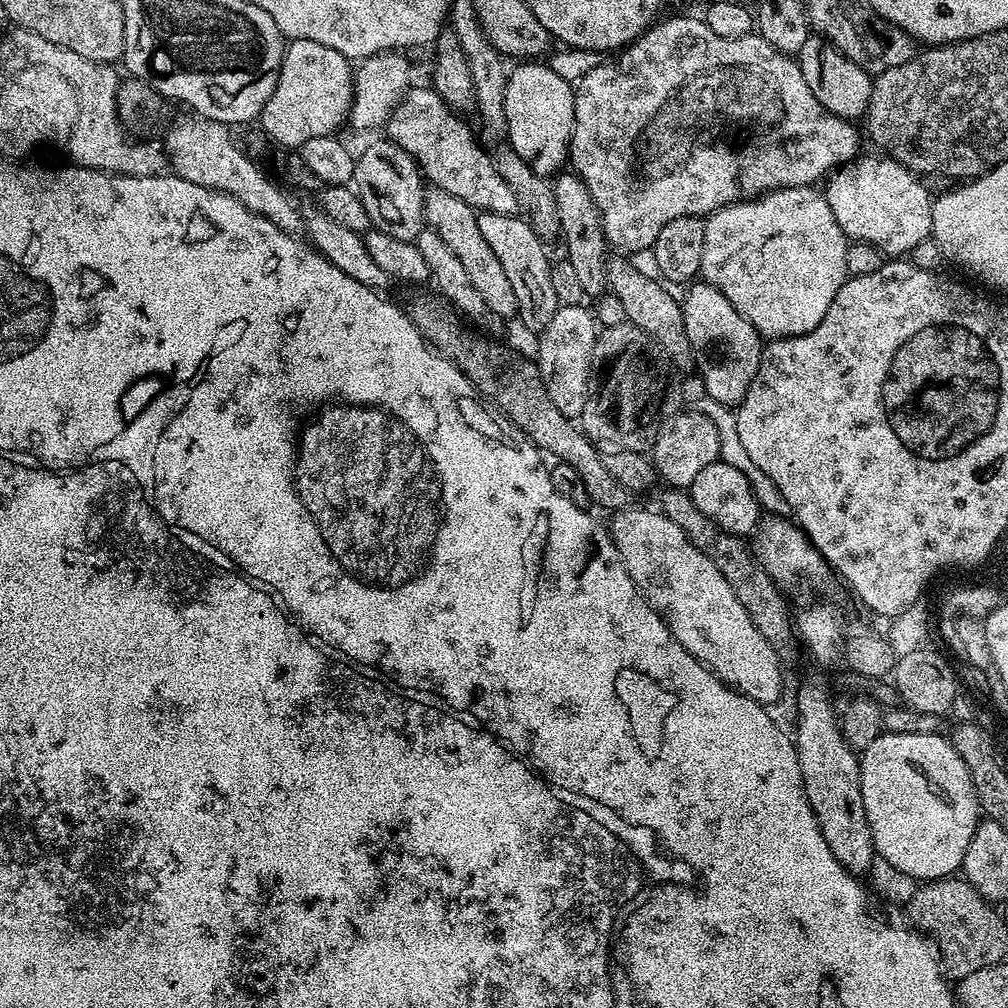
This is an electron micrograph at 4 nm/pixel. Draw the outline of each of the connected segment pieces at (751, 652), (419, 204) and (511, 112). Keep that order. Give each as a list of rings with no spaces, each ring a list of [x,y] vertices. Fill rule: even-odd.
[[[629,506],[617,511],[610,523],[612,541],[616,543],[616,549],[620,560],[626,566],[630,578],[636,587],[653,608],[664,617],[668,629],[674,634],[678,642],[692,655],[698,663],[709,668],[723,684],[727,684],[741,696],[749,696],[759,704],[773,706],[780,700],[784,692],[784,672],[780,655],[762,638],[758,626],[750,622],[750,614],[746,614],[746,606],[738,602],[730,582],[722,578],[722,570],[714,566],[714,562],[684,533],[682,526],[674,523],[663,511],[651,512],[648,508],[636,508]]]
[[[381,138],[373,144],[368,144],[364,148],[364,153],[356,156],[356,169],[352,175],[354,181],[354,191],[356,197],[366,206],[366,214],[370,221],[371,227],[382,234],[390,234],[390,238],[399,240],[415,241],[418,234],[424,227],[426,221],[424,218],[424,198],[426,195],[426,181],[421,173],[420,167],[392,140]]]
[[[520,62],[515,69],[514,67],[508,73],[508,85],[506,86],[506,118],[508,119],[508,141],[512,143],[512,148],[523,160],[528,163],[530,170],[537,172],[539,176],[552,178],[557,175],[565,167],[566,161],[570,156],[570,145],[572,142],[572,131],[574,130],[574,102],[576,101],[576,93],[573,85],[566,83],[562,78],[558,78],[558,74],[554,74],[554,70],[548,68],[544,62]]]

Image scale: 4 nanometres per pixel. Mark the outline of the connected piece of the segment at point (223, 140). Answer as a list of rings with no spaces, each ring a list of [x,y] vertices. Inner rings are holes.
[[[184,114],[168,128],[162,139],[162,147],[170,161],[170,168],[175,175],[196,186],[215,188],[217,192],[227,192],[242,206],[254,214],[274,222],[282,230],[293,234],[302,228],[302,212],[299,207],[288,201],[288,196],[232,141],[229,125],[208,120],[205,116]]]

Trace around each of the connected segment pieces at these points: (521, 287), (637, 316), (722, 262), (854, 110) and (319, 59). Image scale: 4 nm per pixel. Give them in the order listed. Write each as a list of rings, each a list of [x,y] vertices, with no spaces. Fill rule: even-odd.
[[[481,212],[477,215],[478,230],[482,230],[482,238],[490,242],[490,250],[502,262],[502,270],[506,270],[506,278],[510,278],[510,286],[514,286],[514,298],[518,320],[528,328],[539,330],[546,321],[556,313],[557,302],[554,298],[554,286],[550,286],[550,259],[545,241],[532,229],[527,219],[519,215],[507,216],[493,212]]]
[[[623,255],[614,256],[606,264],[608,288],[622,302],[625,321],[644,331],[677,369],[691,369],[693,367],[692,351],[686,338],[686,326],[680,309],[681,301],[677,297],[675,300],[667,292],[669,289],[660,280],[646,278],[646,274],[634,270],[631,259],[625,258]]]
[[[815,187],[780,188],[776,192],[765,192],[755,200],[741,200],[738,204],[728,204],[704,220],[704,229],[706,242],[702,245],[700,267],[703,283],[713,284],[720,290],[730,300],[730,306],[734,306],[734,310],[742,314],[742,318],[746,318],[746,322],[750,322],[750,326],[754,326],[754,330],[759,332],[761,337],[781,340],[783,336],[805,336],[807,332],[814,330],[814,326],[818,326],[818,322],[822,322],[822,318],[826,318],[826,310],[830,310],[830,302],[834,302],[834,294],[838,294],[844,281],[849,279],[846,270],[846,252],[850,241],[838,226],[838,222],[834,222],[834,210],[830,210],[823,191]]]
[[[810,34],[806,38],[806,46],[798,53],[798,63],[802,70],[802,78],[806,78],[806,86],[830,110],[830,114],[841,116],[844,120],[855,121],[856,116],[863,117],[868,111],[873,77],[862,66],[850,62],[846,54],[842,54],[832,45],[830,40],[819,34]]]
[[[294,40],[285,47],[284,57],[282,58],[282,66],[278,74],[278,82],[274,86],[274,94],[270,94],[270,98],[266,98],[266,106],[262,106],[258,117],[258,124],[264,127],[264,132],[276,144],[288,148],[284,150],[298,150],[306,142],[310,142],[310,138],[322,138],[323,136],[333,135],[349,119],[352,110],[352,95],[354,94],[354,64],[342,54],[338,54],[338,50],[330,50],[330,46],[322,46],[322,42],[310,42],[309,40]]]

